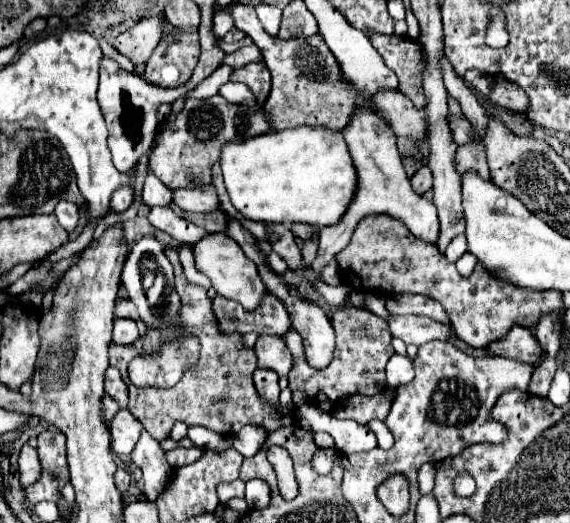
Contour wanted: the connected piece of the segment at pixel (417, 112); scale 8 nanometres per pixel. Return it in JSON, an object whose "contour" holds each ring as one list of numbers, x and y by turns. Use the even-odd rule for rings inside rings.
{"contour":[[381,89,371,97,375,109,385,117,395,135,405,135,415,141,427,137,423,109,415,109,413,103,397,89]]}

